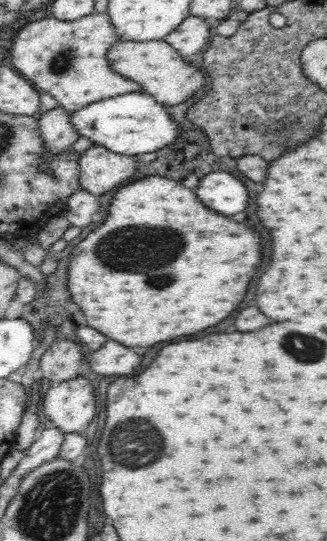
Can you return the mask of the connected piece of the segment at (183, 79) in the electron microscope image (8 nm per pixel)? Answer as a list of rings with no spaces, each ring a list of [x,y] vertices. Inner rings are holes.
[[[164,39],[146,42],[118,41],[109,50],[108,57],[109,65],[118,74],[138,83],[142,93],[151,94],[166,106],[186,102],[207,83],[208,76],[203,69],[198,69],[186,61],[184,56]]]

